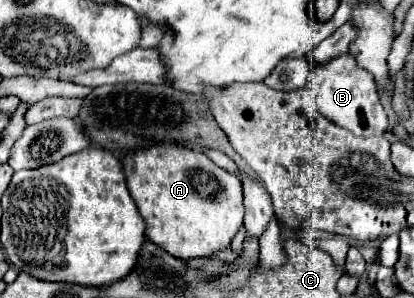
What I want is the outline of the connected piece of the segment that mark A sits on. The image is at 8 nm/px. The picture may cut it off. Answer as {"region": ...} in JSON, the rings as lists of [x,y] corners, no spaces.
{"region":[[[159,144],[149,146],[135,154],[127,154],[121,162],[127,174],[129,192],[137,204],[139,214],[147,224],[145,228],[147,240],[151,240],[165,252],[171,252],[171,256],[179,256],[181,260],[213,256],[215,252],[227,248],[233,242],[239,228],[243,226],[245,206],[241,182],[227,170],[213,164],[203,152],[175,144]]]}

